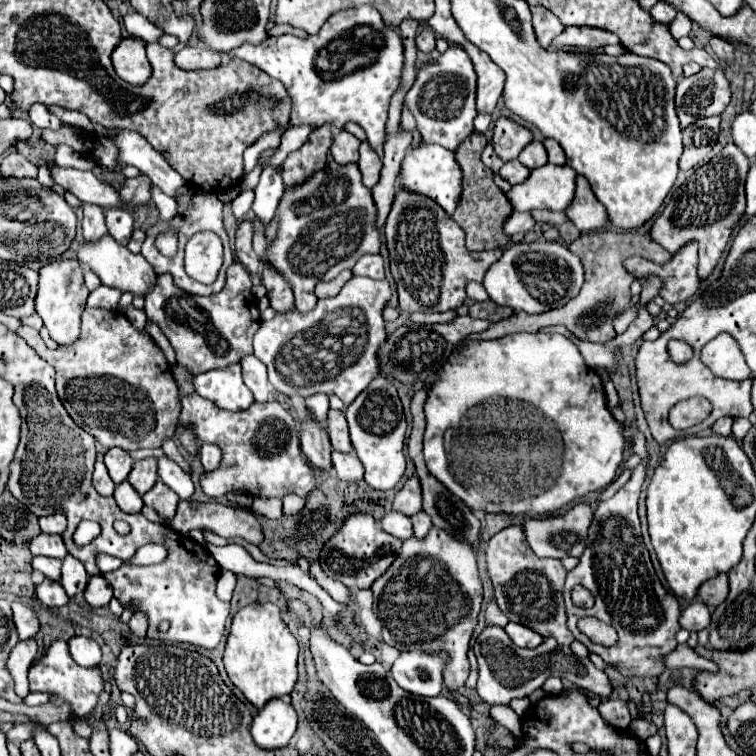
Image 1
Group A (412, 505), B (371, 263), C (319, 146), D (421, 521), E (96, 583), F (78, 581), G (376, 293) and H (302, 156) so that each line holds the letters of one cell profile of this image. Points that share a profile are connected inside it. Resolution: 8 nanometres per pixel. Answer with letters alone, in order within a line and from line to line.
A
B
C H
D
E
F
G

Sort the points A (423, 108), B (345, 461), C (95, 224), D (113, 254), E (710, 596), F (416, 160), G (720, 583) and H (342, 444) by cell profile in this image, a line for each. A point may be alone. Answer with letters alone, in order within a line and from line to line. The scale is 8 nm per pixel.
A
B
C
D
E G
F
H

